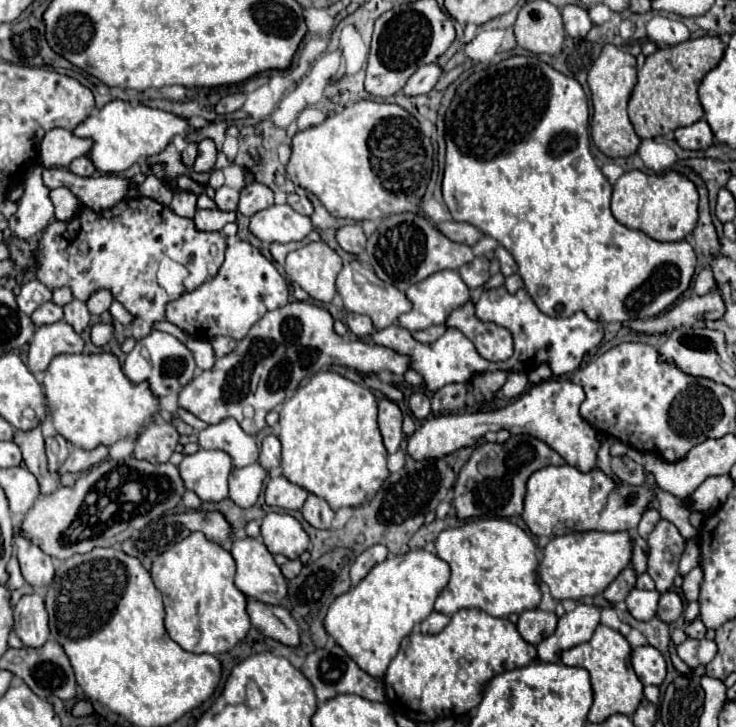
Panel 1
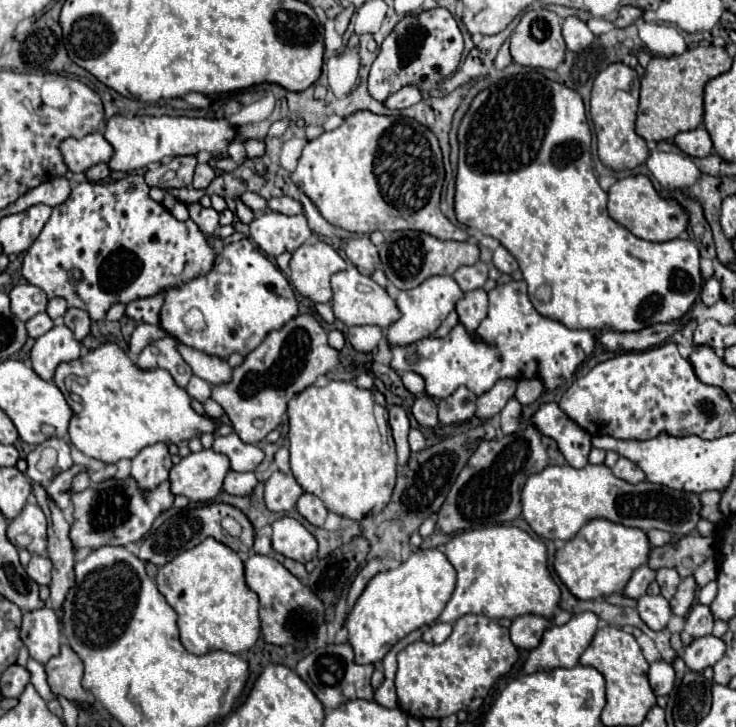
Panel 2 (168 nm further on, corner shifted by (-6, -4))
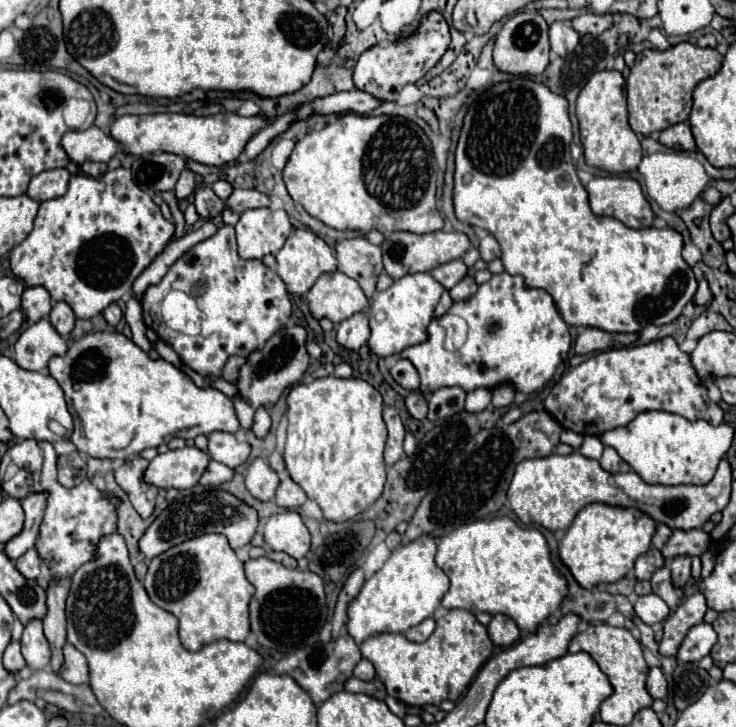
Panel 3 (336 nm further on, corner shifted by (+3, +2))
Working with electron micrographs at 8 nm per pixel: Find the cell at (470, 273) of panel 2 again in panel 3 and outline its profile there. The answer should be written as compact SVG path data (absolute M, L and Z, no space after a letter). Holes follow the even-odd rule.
M454 260L454 262L448 262L448 264L442 264L442 266L434 268L430 274L432 274L432 278L438 280L446 290L450 290L454 284L458 284L458 282L468 274L468 268L464 266L464 262Z

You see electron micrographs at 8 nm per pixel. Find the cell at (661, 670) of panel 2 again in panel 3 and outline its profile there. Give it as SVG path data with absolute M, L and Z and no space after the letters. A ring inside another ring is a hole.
M650 668L646 688L648 688L648 694L650 694L652 698L666 698L666 694L668 694L668 684L666 684L664 672L662 672L660 668Z

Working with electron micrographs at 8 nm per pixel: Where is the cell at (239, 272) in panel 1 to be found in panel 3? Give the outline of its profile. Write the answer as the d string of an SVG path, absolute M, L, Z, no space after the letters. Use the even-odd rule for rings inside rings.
M222 226L212 238L206 238L200 244L196 244L192 250L184 252L172 264L172 268L168 268L168 272L160 280L160 284L148 286L142 296L142 316L144 316L146 328L152 328L158 334L158 338L168 342L176 350L176 354L182 358L182 362L188 368L192 368L196 374L200 374L206 380L220 376L228 356L244 356L246 358L256 348L262 348L272 334L276 334L280 328L284 328L288 324L290 312L292 312L292 304L290 304L288 290L286 290L286 284L282 282L282 278L274 270L266 268L260 260L244 260L238 256L234 226ZM170 290L182 290L198 300L200 310L206 314L206 320L202 322L202 332L198 336L184 336L180 332L170 330L164 324L164 320L160 316L160 302L164 300L164 296Z

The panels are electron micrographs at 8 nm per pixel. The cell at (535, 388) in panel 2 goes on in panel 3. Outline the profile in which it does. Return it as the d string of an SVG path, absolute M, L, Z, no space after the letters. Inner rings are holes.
M504 384L504 386L498 386L494 390L494 398L492 398L492 404L496 408L502 408L502 406L510 406L514 402L514 388Z

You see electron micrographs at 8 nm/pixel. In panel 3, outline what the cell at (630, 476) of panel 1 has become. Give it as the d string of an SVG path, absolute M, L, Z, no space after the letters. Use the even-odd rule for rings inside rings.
M606 446L604 448L604 452L602 452L602 458L600 458L600 466L606 470L606 472L628 472L630 470L630 466L618 456L618 452L614 450L614 448L610 448L610 446Z

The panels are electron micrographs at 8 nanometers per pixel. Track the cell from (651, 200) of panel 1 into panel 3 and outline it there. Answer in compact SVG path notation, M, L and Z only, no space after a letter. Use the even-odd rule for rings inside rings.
M598 176L586 184L586 192L596 216L612 216L630 228L652 226L654 214L634 178Z

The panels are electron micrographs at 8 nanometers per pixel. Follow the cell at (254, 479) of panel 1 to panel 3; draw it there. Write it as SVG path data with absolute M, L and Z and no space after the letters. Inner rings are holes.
M210 460L208 468L206 468L206 472L200 476L200 482L198 482L198 484L202 484L202 486L220 486L222 482L228 482L232 476L234 476L232 468L224 466L224 464L216 462L216 460Z

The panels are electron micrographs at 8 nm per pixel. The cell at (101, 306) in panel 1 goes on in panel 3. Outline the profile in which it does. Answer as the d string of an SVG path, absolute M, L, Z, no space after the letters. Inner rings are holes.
M110 304L106 310L104 310L104 318L110 326L118 326L120 318L122 318L122 310L118 308L118 304Z

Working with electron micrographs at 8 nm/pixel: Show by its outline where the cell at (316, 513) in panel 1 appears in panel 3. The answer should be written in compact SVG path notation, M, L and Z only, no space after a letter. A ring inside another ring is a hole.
M282 476L280 478L280 484L276 488L276 496L274 496L274 502L282 508L298 508L306 502L306 492L290 478L290 476Z

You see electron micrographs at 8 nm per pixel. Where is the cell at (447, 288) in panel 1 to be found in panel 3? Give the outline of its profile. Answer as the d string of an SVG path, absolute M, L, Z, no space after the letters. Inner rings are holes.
M426 272L406 274L404 278L396 280L388 290L378 292L378 296L372 300L372 306L370 306L370 330L372 330L372 336L368 338L370 352L380 358L398 356L404 348L410 348L428 340L426 328L432 320L434 308L442 292L444 292L442 284L438 284Z

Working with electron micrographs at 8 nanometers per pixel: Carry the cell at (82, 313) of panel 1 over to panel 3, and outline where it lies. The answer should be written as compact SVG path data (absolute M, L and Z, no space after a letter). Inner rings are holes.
M58 302L54 304L52 312L50 312L50 324L56 328L56 332L62 336L62 338L68 338L72 328L74 328L74 312L68 304L64 302Z

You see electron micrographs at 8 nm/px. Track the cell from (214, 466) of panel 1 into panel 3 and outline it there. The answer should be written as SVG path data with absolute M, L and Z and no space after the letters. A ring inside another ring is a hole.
M196 446L156 454L144 470L144 482L156 488L192 488L208 466L208 456Z

